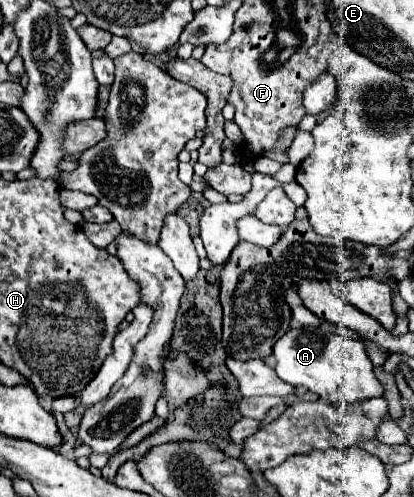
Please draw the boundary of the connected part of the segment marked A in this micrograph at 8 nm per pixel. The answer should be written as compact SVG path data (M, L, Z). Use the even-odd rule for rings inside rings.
M302 328L286 332L274 344L276 374L292 386L304 386L326 402L364 402L384 394L382 384L372 372L372 362L360 340L326 332L322 328Z

